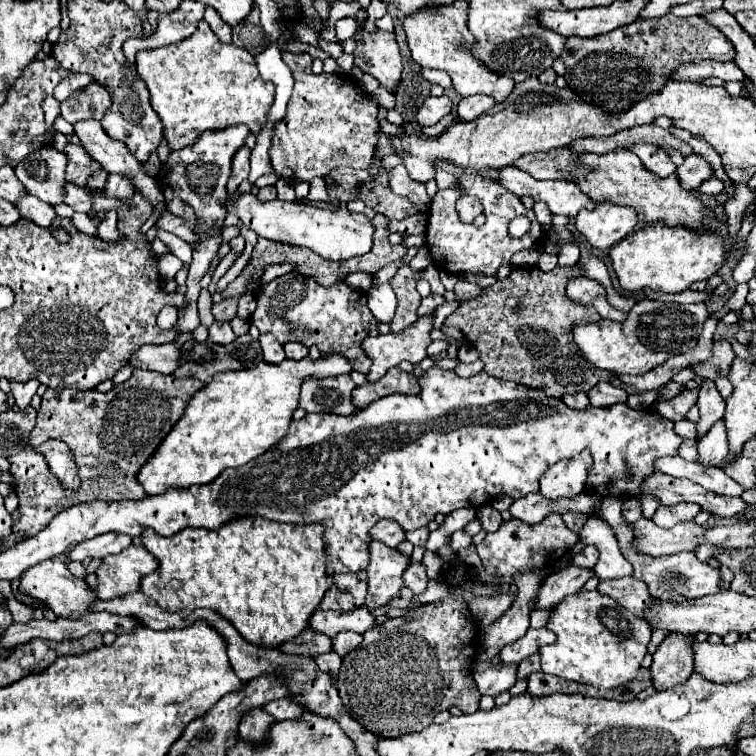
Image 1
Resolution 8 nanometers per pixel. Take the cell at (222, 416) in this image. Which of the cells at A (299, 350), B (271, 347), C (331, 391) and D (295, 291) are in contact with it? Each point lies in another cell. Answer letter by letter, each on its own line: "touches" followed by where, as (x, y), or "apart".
A: touches (296, 359)
B: touches (274, 363)
C: touches (316, 377)
D: touches (343, 356)

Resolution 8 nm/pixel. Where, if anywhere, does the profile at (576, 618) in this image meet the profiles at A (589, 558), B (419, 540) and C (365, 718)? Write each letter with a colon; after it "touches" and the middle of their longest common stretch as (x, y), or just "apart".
A: apart
B: apart
C: apart

